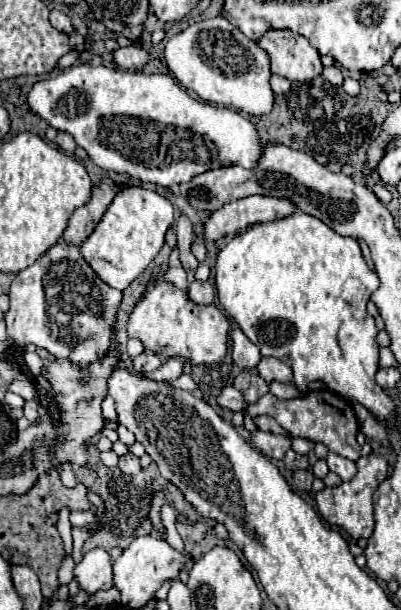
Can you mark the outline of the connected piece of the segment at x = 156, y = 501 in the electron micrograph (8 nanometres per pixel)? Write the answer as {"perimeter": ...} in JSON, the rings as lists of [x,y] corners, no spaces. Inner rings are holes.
{"perimeter":[[[155,492],[151,499],[151,522],[153,522],[153,526],[155,526],[157,530],[161,530],[161,532],[163,532],[163,526],[161,526],[160,511],[165,501],[165,496],[161,494],[161,492]]]}

